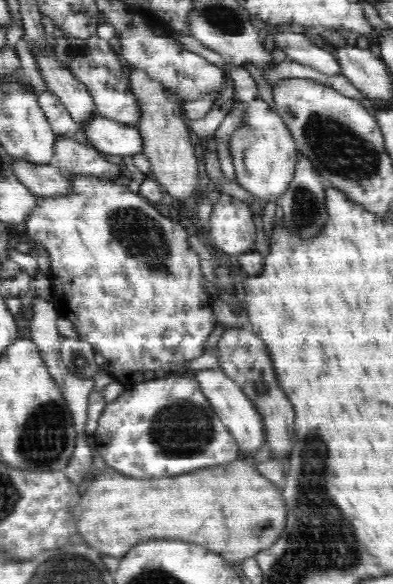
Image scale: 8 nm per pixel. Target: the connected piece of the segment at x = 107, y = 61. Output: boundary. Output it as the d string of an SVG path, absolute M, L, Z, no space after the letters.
M97 34L84 40L68 35L66 44L67 68L90 91L98 115L134 127L134 122L138 122L142 116L141 102L132 89L128 90L128 78L122 76L122 64L108 41Z

